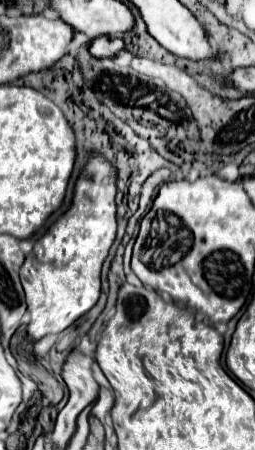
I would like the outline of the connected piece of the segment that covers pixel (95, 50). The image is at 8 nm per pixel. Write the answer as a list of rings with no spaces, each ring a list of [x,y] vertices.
[[[99,36],[99,38],[93,38],[91,44],[89,44],[89,52],[95,58],[115,56],[121,48],[123,48],[123,40],[121,38],[113,38],[113,36]]]

